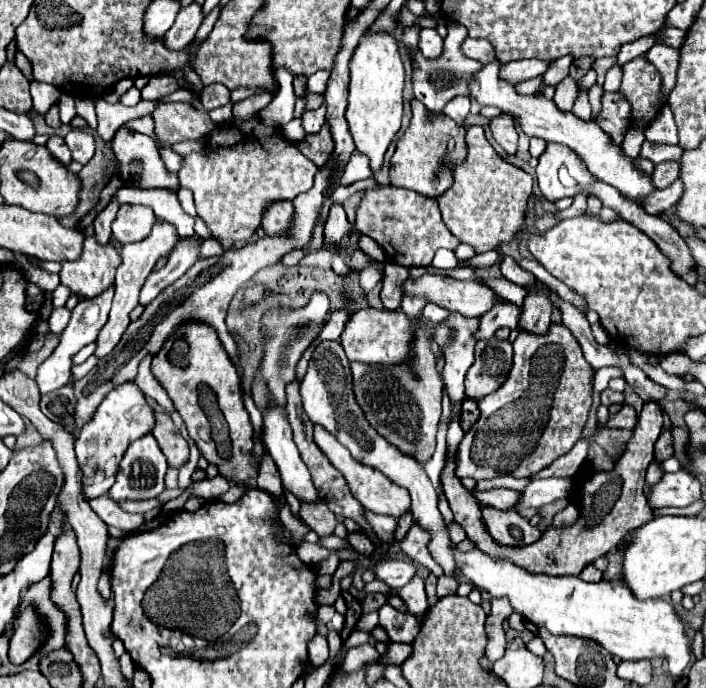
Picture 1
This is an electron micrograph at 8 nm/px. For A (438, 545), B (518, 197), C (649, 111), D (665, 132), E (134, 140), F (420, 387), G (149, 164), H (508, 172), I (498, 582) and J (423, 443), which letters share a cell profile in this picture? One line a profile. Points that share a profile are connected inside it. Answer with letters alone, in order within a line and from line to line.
A
B H
C
D
E G
F J
I

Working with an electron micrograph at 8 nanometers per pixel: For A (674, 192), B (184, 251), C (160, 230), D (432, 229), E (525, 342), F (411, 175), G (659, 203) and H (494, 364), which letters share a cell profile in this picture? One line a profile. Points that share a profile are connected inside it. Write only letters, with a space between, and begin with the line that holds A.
A G
B
C
D
E
F
H

